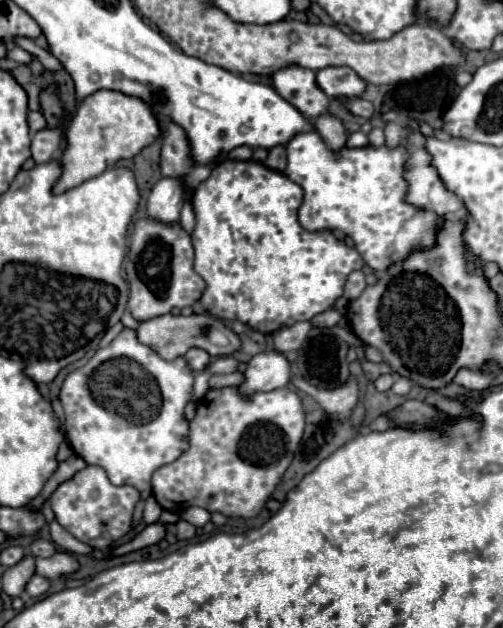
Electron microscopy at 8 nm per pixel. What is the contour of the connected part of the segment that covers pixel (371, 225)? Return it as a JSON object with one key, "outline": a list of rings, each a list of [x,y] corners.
{"outline":[[[303,133],[291,139],[287,145],[287,169],[285,175],[299,183],[305,191],[303,205],[299,209],[299,221],[307,231],[333,231],[339,229],[349,235],[355,249],[361,253],[363,261],[373,271],[385,271],[391,263],[405,259],[411,249],[425,249],[435,245],[435,235],[441,219],[431,211],[421,211],[405,201],[407,183],[403,179],[403,165],[407,161],[407,151],[403,145],[397,149],[383,147],[363,147],[363,149],[343,149],[341,153],[331,153],[317,133]]]}

